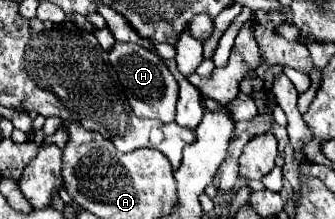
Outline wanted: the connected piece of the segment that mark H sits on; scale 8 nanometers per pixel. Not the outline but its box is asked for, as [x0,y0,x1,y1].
[109,43,179,123]

